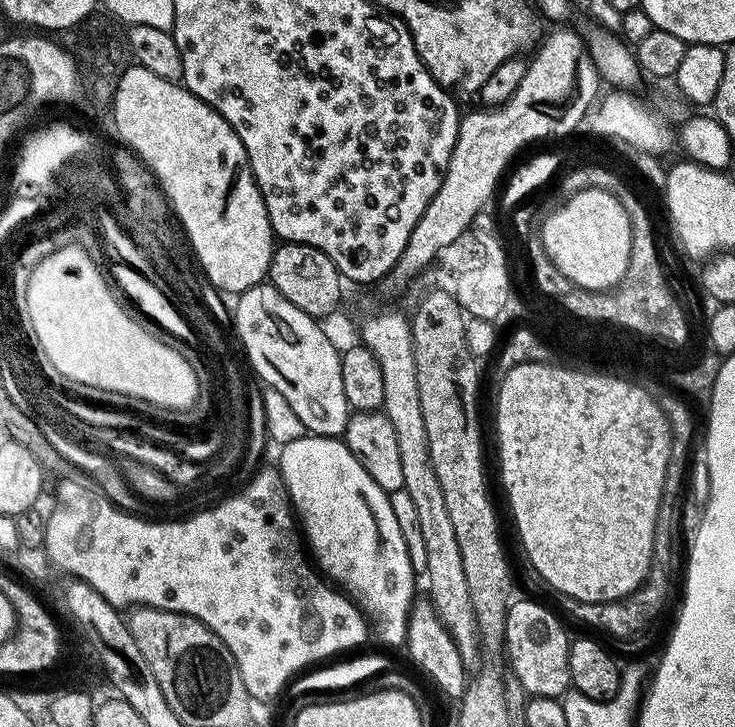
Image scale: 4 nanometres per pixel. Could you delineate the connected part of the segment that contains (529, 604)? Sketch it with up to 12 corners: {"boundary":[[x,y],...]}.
{"boundary":[[513,599],[507,667],[529,697],[572,688],[570,636],[536,600]]}

